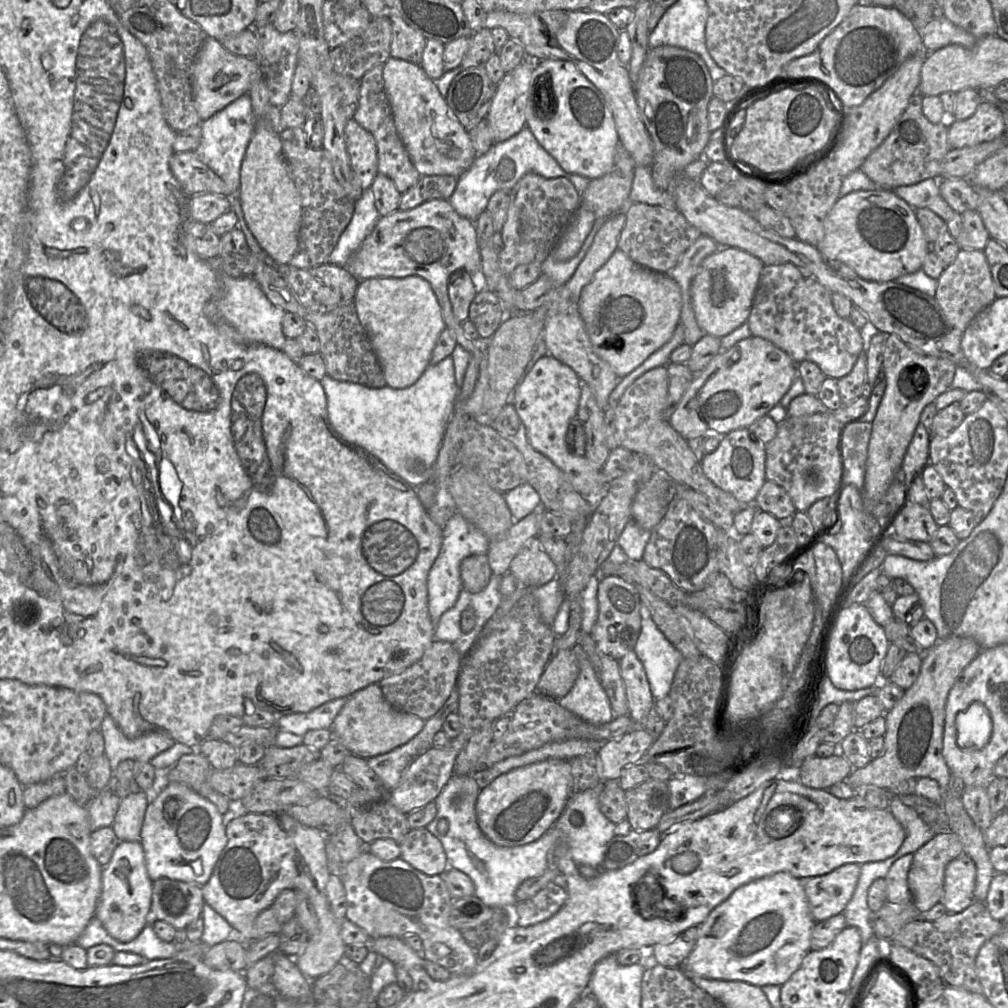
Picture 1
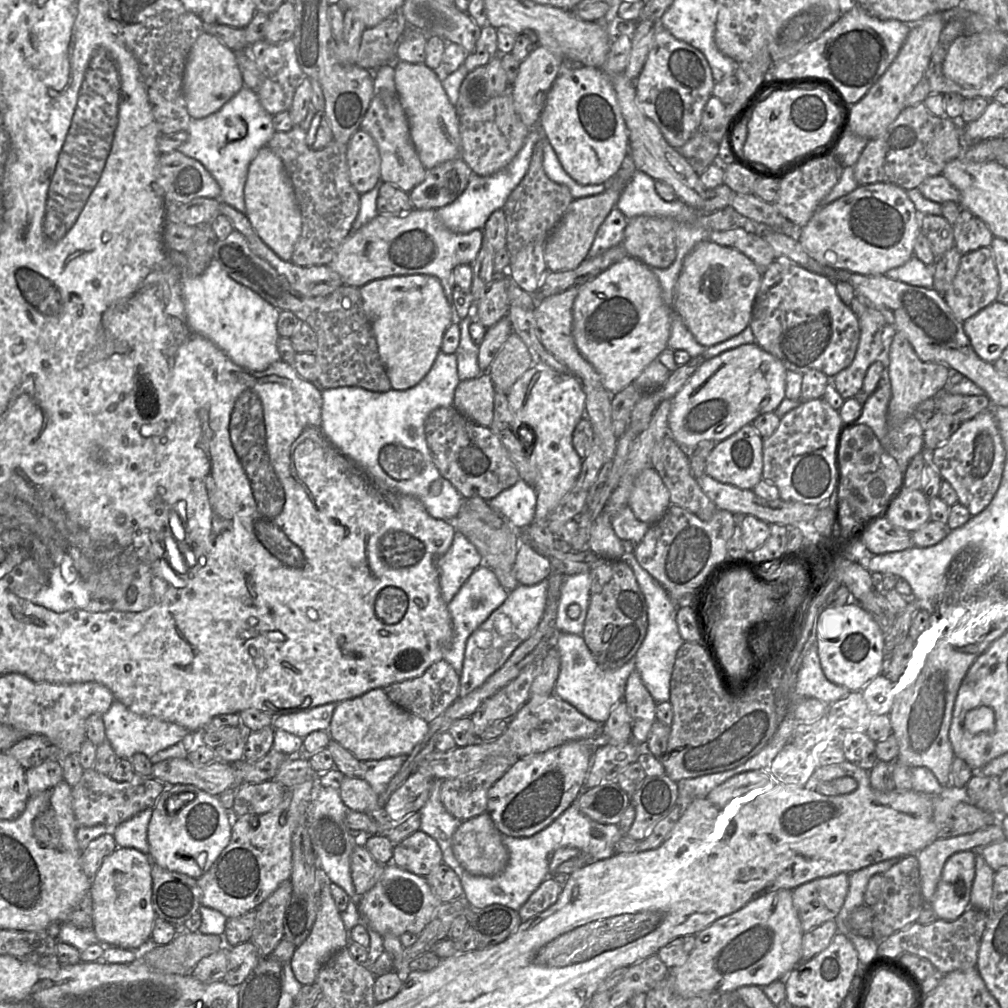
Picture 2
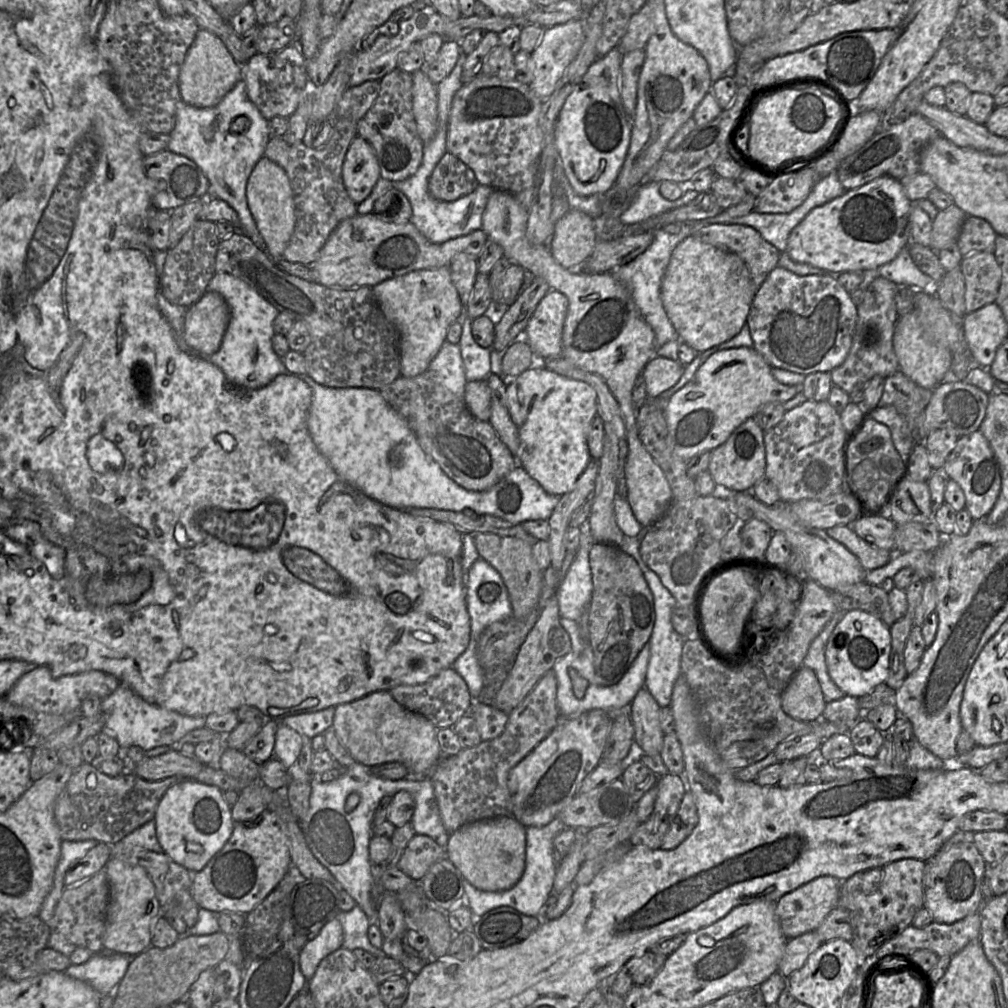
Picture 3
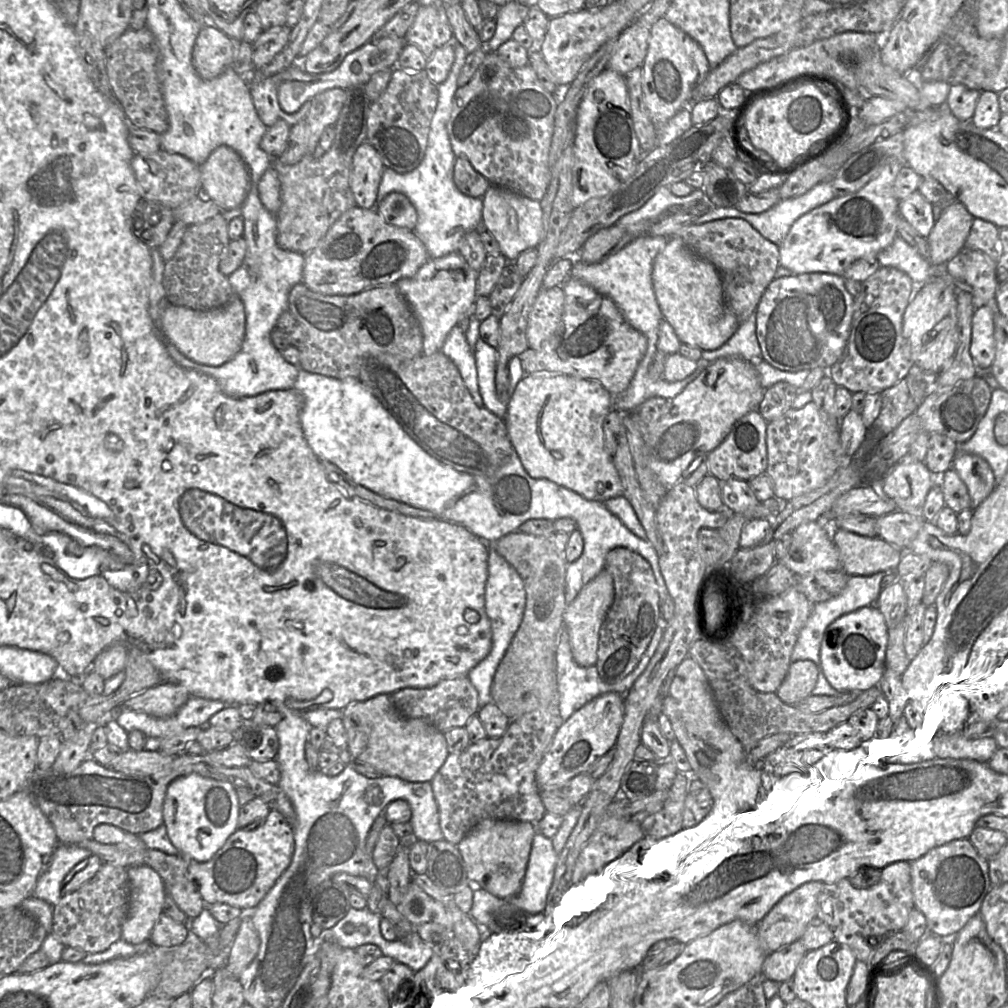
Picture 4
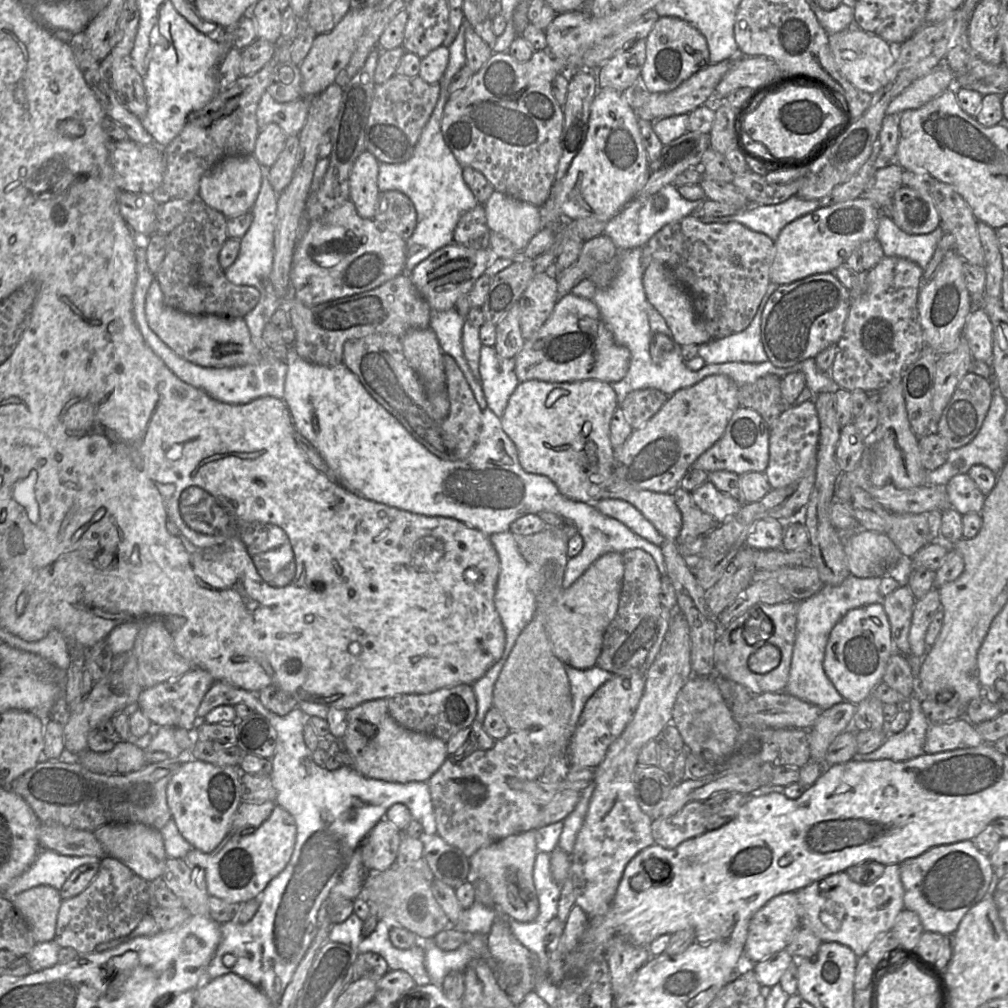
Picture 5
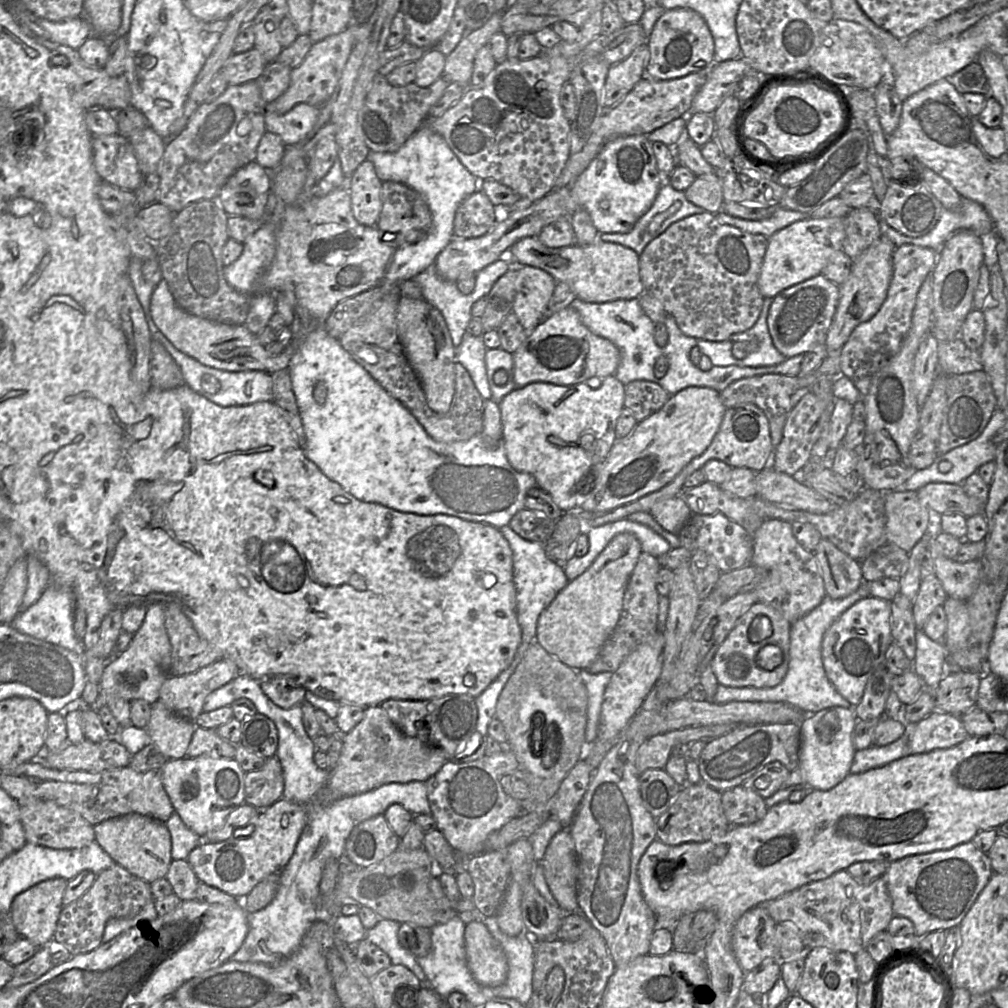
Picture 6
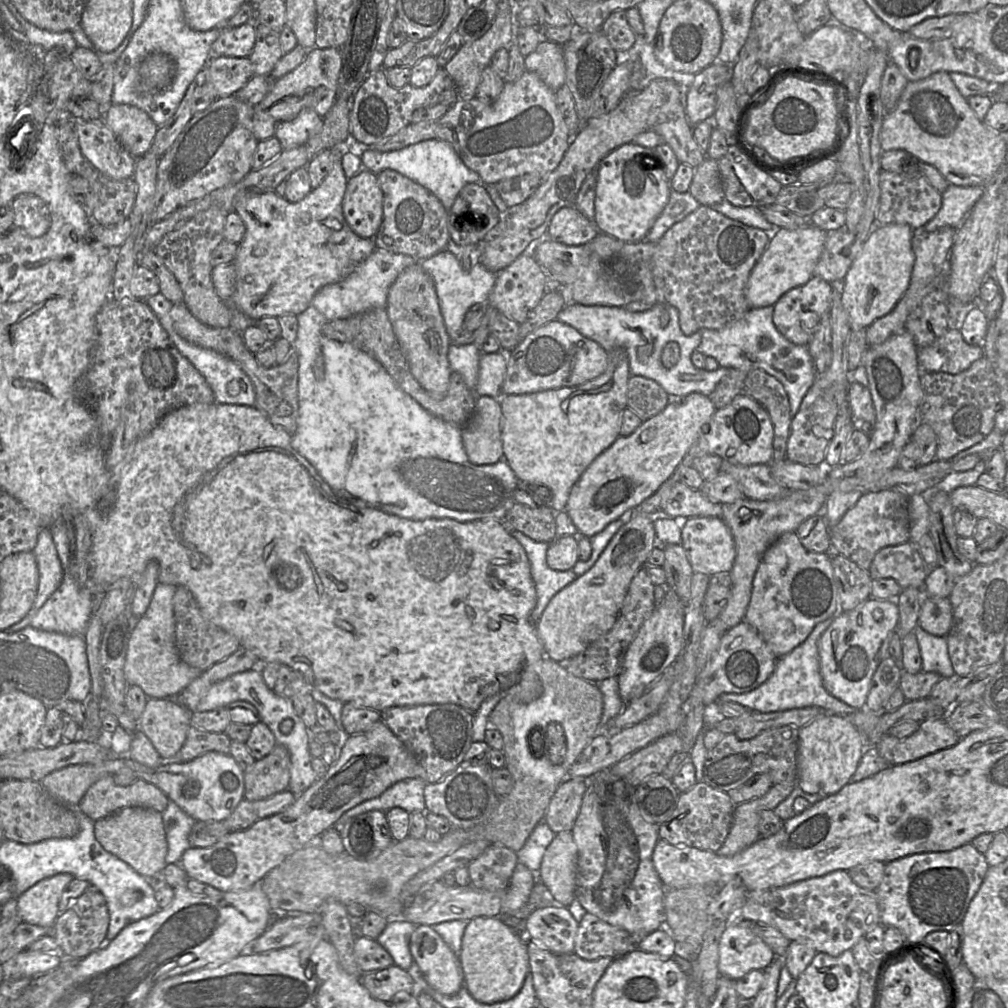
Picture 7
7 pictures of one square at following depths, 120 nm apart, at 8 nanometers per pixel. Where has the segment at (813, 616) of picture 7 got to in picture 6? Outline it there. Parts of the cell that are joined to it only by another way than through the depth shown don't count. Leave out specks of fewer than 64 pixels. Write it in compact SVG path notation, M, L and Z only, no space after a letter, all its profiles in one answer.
M775 518L762 521L752 534L752 544L751 564L766 571L766 578L753 590L757 602L774 607L790 623L803 617L822 602L826 591L817 560L813 552L798 543L792 533L791 523Z

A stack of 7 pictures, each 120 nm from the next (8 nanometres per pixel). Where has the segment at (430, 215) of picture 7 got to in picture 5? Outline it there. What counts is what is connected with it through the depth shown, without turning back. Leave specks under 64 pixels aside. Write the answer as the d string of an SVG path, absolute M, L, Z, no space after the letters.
M397 190L380 191L373 219L383 229L405 241L412 236L417 225L417 213L413 202Z

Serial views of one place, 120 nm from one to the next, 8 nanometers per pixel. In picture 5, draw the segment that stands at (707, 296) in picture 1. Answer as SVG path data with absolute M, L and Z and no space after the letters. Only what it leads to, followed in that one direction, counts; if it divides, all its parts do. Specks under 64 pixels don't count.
M652 261L648 265L643 275L643 286L648 302L665 319L676 345L695 344L699 346L712 340L696 314L690 293L673 279L662 263Z

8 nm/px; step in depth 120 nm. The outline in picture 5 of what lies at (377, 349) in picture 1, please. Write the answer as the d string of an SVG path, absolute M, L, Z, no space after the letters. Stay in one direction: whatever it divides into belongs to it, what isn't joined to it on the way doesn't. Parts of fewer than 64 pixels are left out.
M455 242L433 252L409 273L412 283L428 302L431 311L446 311L455 307L457 299L468 294L476 280L485 273L493 255L489 248L471 249Z

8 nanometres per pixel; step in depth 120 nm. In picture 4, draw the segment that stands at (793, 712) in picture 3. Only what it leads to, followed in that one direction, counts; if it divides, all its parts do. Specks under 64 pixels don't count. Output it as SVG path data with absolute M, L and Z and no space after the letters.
M810 662L791 664L791 678L778 691L779 699L786 705L796 706L813 695L819 682L817 667Z

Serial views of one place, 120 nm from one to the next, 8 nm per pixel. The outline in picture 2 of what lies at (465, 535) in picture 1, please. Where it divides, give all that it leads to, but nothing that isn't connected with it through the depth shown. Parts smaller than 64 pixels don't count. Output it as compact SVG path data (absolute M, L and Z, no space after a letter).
M456 531L451 546L438 560L439 585L445 603L451 602L462 585L480 565L482 556L475 546Z

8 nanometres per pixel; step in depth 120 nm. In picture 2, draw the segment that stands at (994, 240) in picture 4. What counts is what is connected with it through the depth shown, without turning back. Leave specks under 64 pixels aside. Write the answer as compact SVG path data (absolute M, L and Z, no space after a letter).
M961 209L953 225L955 247L964 255L979 248L989 247L994 238L988 226L969 210Z

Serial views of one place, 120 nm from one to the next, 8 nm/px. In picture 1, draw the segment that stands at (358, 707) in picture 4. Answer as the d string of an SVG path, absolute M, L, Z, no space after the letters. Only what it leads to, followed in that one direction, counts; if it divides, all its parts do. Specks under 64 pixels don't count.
M378 684L368 685L348 697L335 717L331 731L334 738L358 757L368 759L388 753L409 742L425 725L425 721L418 716L393 708Z

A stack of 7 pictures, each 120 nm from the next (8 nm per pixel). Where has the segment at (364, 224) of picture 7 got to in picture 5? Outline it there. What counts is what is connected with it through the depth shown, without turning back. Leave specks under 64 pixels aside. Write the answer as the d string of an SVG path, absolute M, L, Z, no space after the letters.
M367 149L355 161L349 178L350 200L358 214L373 219L380 196L378 187L378 159Z

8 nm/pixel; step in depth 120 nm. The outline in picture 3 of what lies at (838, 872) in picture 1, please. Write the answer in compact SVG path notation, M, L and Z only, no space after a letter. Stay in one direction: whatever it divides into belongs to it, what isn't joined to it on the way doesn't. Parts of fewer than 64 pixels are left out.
M821 876L782 896L776 902L776 916L787 940L816 931L828 914L838 906L842 882L832 876Z

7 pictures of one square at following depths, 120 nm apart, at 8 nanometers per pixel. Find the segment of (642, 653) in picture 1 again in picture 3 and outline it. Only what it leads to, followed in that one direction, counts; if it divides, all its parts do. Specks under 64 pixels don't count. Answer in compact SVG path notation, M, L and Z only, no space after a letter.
M638 563L638 565L653 594L655 610L655 623L648 641L650 657L645 677L645 687L654 697L660 708L663 708L671 704L674 684L681 674L680 662L685 638L675 631L671 622L672 611L677 606L675 598L662 584L660 578L654 571L650 570L649 567L645 567L642 563Z

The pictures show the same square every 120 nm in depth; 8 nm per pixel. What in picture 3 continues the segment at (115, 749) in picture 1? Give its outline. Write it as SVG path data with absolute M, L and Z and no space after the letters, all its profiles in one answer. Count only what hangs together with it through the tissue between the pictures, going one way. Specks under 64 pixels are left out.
M120 683L112 694L100 699L100 702L101 714L104 715L103 730L108 731L116 739L120 750L126 750L130 746L138 746L147 751L158 746L176 745L188 732L204 727L206 721L203 716L184 716L150 704Z

